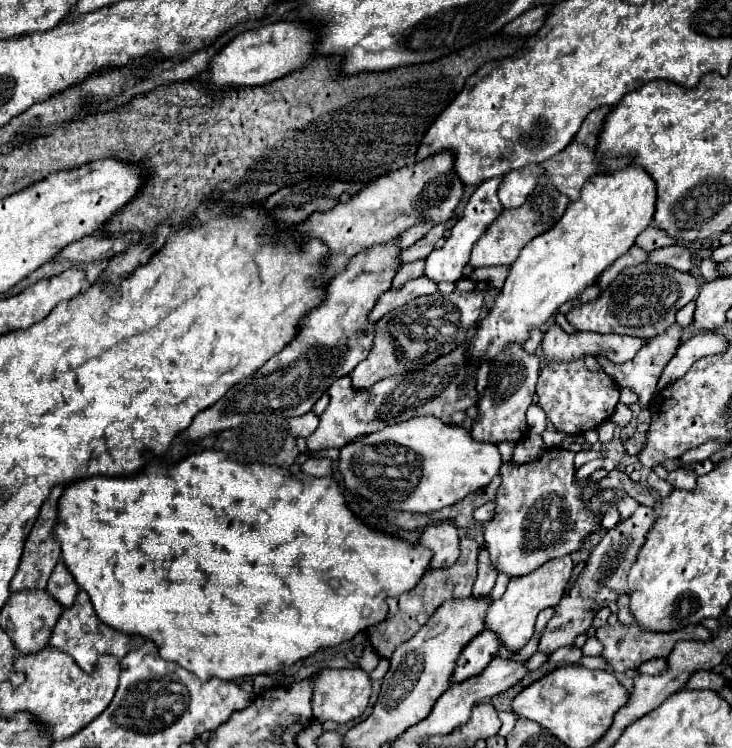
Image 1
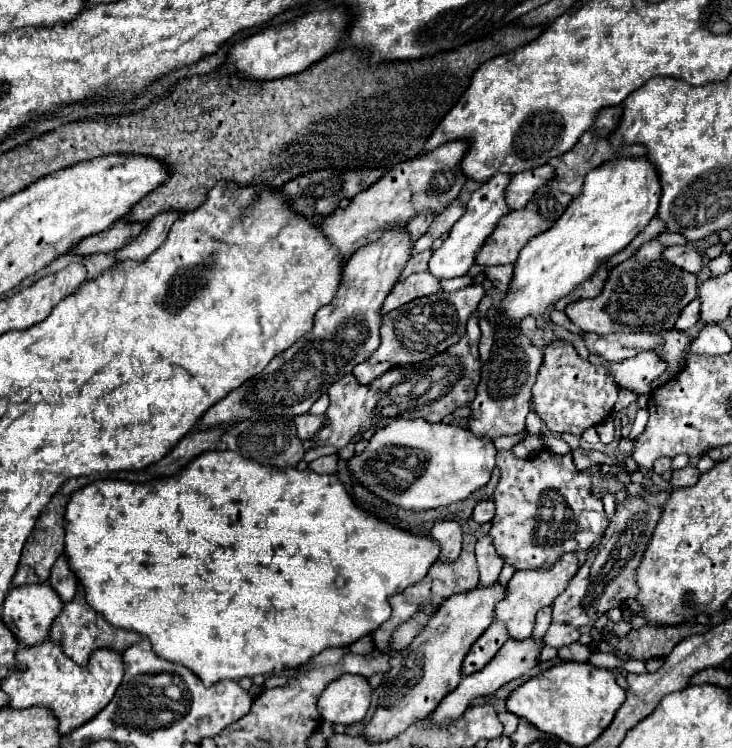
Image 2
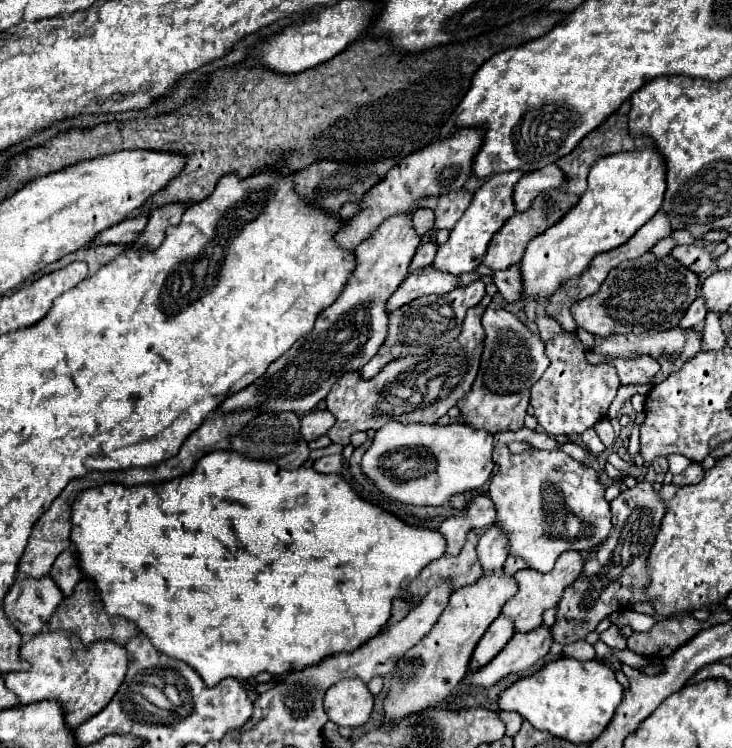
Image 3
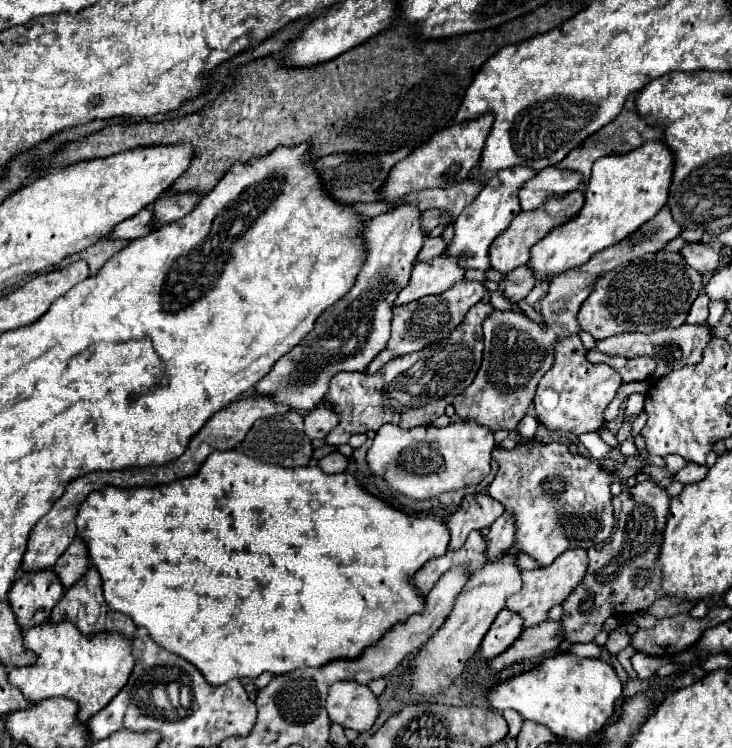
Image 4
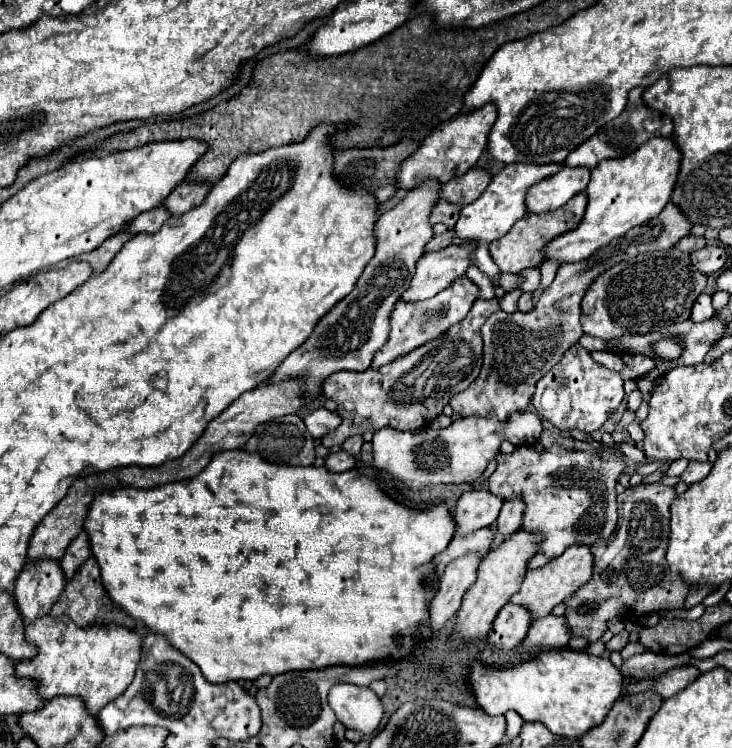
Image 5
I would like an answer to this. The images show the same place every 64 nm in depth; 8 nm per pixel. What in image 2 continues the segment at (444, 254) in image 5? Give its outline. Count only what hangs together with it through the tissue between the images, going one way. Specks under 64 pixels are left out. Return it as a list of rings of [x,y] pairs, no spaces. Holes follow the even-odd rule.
[[[428,270],[426,272],[418,272],[418,274],[412,274],[404,280],[400,280],[394,290],[388,294],[384,306],[382,306],[382,314],[388,314],[390,310],[396,310],[400,308],[402,304],[414,300],[414,298],[420,298],[420,296],[428,296],[428,294],[436,294],[440,292],[442,286],[440,286],[440,280],[436,280]]]

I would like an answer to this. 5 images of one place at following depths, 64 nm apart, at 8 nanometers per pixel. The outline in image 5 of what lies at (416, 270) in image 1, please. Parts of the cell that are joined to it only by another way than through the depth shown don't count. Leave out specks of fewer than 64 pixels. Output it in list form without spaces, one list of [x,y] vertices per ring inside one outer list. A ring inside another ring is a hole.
[[[446,230],[444,234],[438,234],[438,236],[434,236],[434,240],[430,240],[430,242],[428,242],[426,252],[442,250],[442,248],[450,246],[450,244],[452,244],[452,240],[454,240],[454,230]]]

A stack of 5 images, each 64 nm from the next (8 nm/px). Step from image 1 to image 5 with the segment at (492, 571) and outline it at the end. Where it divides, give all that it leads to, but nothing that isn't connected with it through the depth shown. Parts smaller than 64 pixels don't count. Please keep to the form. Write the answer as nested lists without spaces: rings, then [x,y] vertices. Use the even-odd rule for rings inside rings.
[[[516,496],[516,500],[504,500],[504,506],[500,510],[500,516],[496,520],[496,534],[500,538],[508,538],[516,532],[516,528],[522,526],[524,516],[524,500]]]

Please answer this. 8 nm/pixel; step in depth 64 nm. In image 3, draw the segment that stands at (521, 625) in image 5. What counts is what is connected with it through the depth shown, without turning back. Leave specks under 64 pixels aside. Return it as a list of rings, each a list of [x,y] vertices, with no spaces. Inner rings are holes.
[[[500,614],[492,622],[492,626],[486,630],[486,634],[480,638],[480,642],[472,654],[472,660],[470,660],[470,668],[478,670],[478,668],[486,666],[508,644],[512,634],[514,634],[512,620],[508,620],[508,616]]]

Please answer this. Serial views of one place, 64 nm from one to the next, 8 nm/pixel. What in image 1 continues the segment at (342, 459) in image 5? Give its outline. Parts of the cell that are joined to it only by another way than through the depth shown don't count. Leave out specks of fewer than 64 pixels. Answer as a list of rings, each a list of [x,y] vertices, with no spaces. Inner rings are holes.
[[[308,458],[302,464],[302,472],[310,476],[328,476],[332,474],[332,460],[330,458]]]

